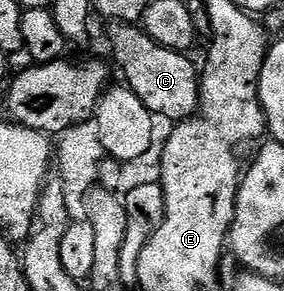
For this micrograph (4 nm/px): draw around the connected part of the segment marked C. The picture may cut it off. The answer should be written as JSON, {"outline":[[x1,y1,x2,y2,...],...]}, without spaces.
{"outline":[[114,23,110,29,113,64,126,76,125,84,144,103,149,113,163,113,175,123,187,121,198,112,200,69,186,58,185,52,157,45,145,29,134,23]]}

